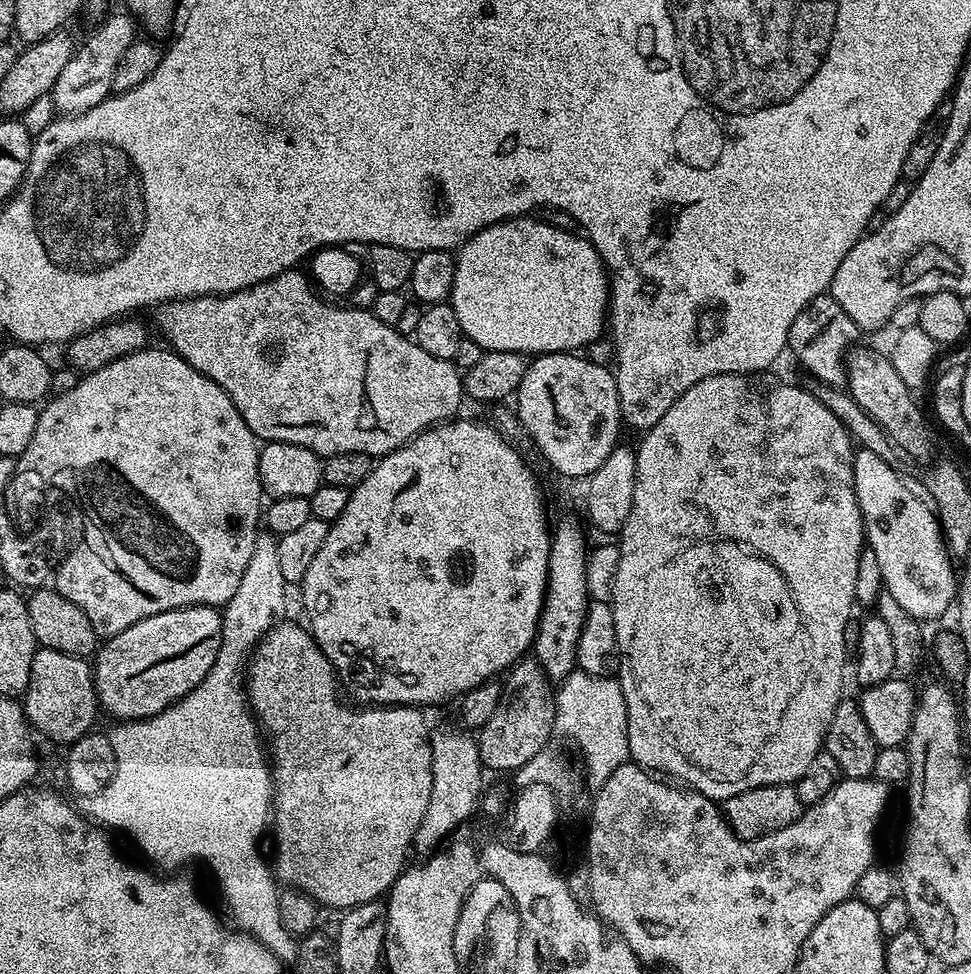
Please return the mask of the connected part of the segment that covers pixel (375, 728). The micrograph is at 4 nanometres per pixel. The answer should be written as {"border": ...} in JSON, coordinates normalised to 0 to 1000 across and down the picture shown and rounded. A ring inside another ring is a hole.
{"border":[[[289,639],[283,641],[271,655],[268,660],[264,662],[264,668],[257,675],[257,693],[253,698],[254,720],[258,726],[258,732],[266,740],[267,746],[270,748],[271,755],[274,757],[275,767],[278,769],[278,780],[282,785],[282,854],[284,850],[284,887],[282,883],[282,898],[289,909],[308,913],[313,916],[326,929],[333,930],[335,928],[338,932],[347,932],[353,934],[356,932],[364,932],[373,926],[381,926],[382,924],[390,924],[403,913],[404,908],[412,900],[412,896],[418,890],[416,882],[420,879],[420,871],[425,870],[428,861],[428,853],[435,844],[435,836],[439,836],[439,828],[443,828],[443,807],[447,807],[447,795],[445,794],[445,757],[443,755],[443,746],[437,740],[437,735],[432,726],[428,725],[364,725],[361,722],[353,723],[352,720],[346,716],[346,706],[348,707],[348,695],[342,686],[342,682],[336,676],[336,671],[332,671],[332,667],[325,662],[325,656],[322,655],[320,648],[316,644],[310,643],[308,645],[305,641],[296,641]]]}

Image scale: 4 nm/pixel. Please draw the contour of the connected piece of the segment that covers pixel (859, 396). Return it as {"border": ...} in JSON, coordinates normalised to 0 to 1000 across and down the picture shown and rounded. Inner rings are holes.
{"border":[[[874,357],[871,367],[873,393],[871,401],[880,413],[901,431],[932,469],[940,468],[943,472],[956,472],[960,468],[960,452],[952,440],[952,427],[943,416],[940,399],[929,392],[929,384],[919,375],[918,364],[901,361],[898,357]]]}

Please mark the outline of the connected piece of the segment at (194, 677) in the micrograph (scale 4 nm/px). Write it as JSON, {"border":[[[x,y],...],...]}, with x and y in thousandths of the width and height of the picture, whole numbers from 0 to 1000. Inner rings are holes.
{"border":[[[205,620],[146,634],[146,639],[130,643],[126,651],[110,654],[95,682],[102,726],[127,741],[150,739],[182,723],[216,692],[229,663],[230,638],[227,624]]]}

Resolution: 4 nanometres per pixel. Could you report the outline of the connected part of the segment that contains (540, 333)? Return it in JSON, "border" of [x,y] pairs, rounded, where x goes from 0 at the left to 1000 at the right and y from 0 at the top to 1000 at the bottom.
{"border":[[[547,221],[532,222],[506,230],[496,235],[492,240],[488,240],[478,251],[475,251],[469,260],[470,276],[468,277],[468,294],[463,311],[468,322],[472,322],[475,342],[481,348],[492,351],[499,361],[538,361],[541,363],[559,363],[561,361],[588,361],[601,359],[605,353],[610,353],[618,344],[624,341],[624,325],[628,320],[628,293],[626,291],[626,280],[623,276],[620,265],[616,257],[610,252],[610,247],[600,240],[584,238],[583,236],[572,234],[559,224],[553,226]]]}

